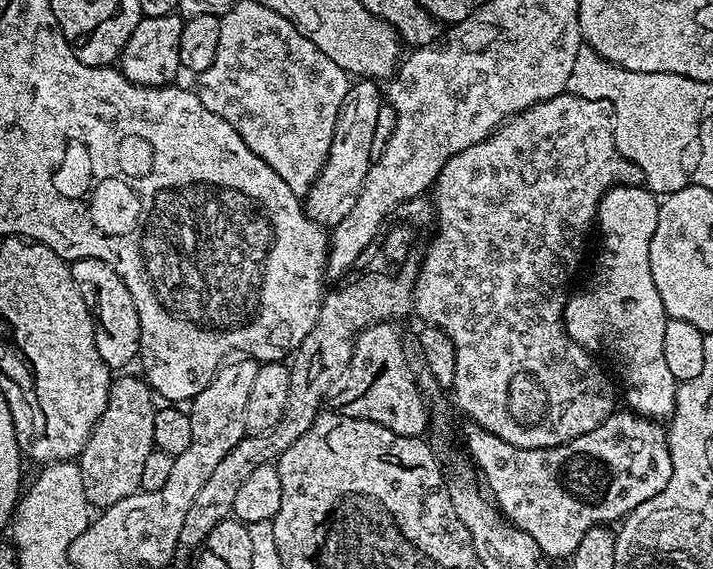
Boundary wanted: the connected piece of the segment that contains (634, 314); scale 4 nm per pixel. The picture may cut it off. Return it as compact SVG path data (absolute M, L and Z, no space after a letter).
M621 184L609 190L602 198L600 209L596 212L598 232L600 228L600 257L596 269L588 280L588 285L580 293L569 295L564 303L564 329L568 337L584 348L609 348L620 359L620 372L624 375L622 400L631 411L657 422L671 417L676 410L676 389L678 382L666 366L662 341L666 334L666 322L670 319L668 311L658 298L658 286L654 286L654 274L650 274L650 238L658 227L660 200L657 193L644 186Z

